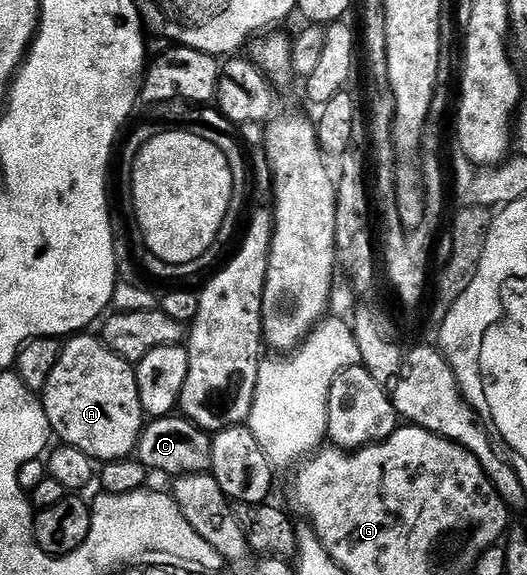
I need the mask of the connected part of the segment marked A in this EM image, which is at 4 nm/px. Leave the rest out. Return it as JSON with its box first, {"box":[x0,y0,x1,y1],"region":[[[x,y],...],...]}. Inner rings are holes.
{"box":[41,333,145,464],"region":[[[79,333],[68,338],[62,344],[57,365],[49,373],[49,381],[41,393],[41,402],[49,417],[49,425],[64,444],[81,449],[100,464],[112,463],[115,459],[128,458],[139,443],[139,434],[145,426],[145,416],[141,399],[137,393],[135,369],[103,344],[102,338],[91,336],[91,333]]]}

